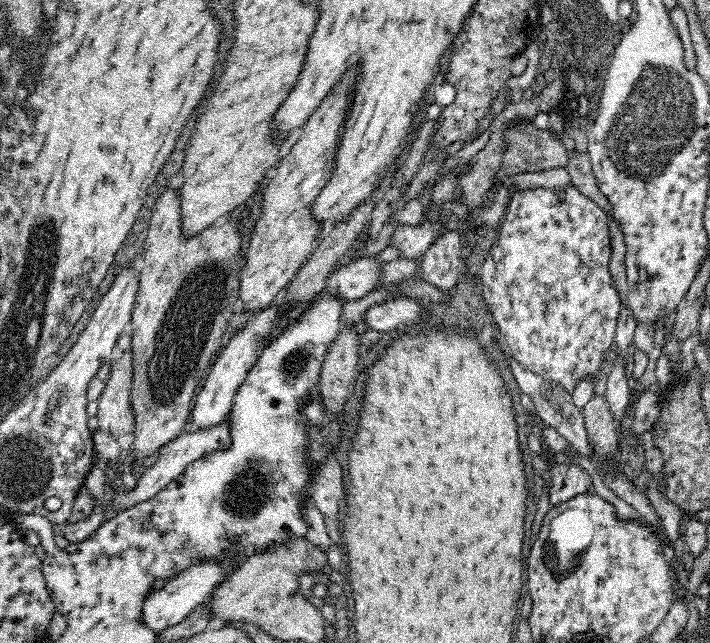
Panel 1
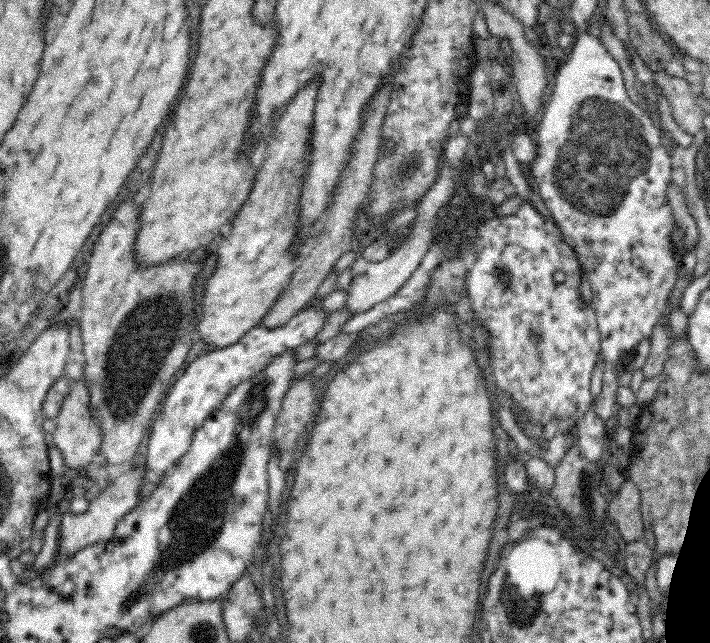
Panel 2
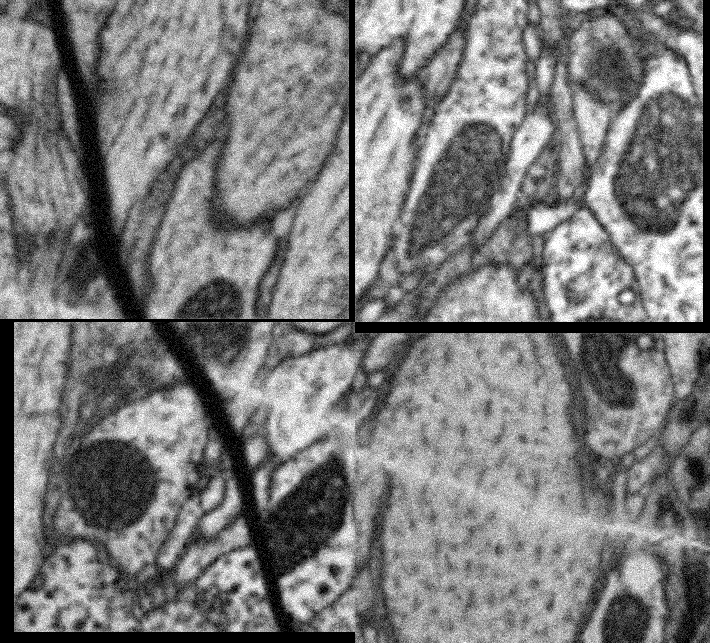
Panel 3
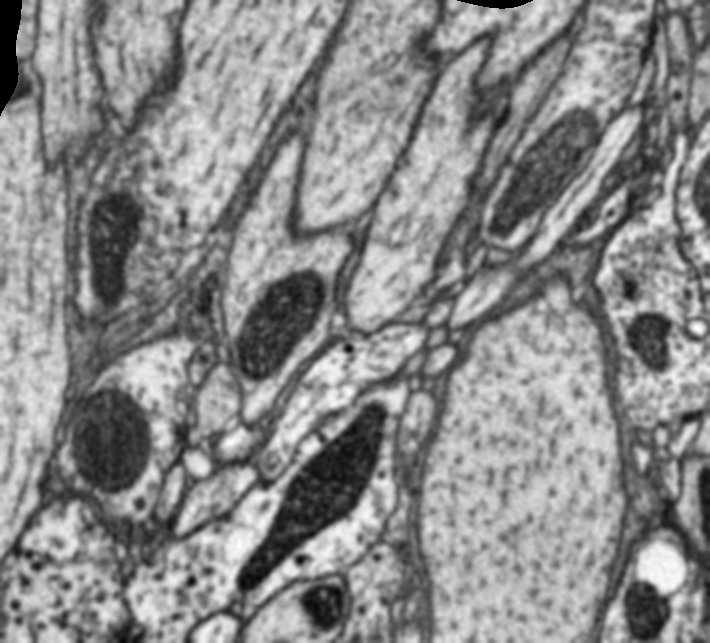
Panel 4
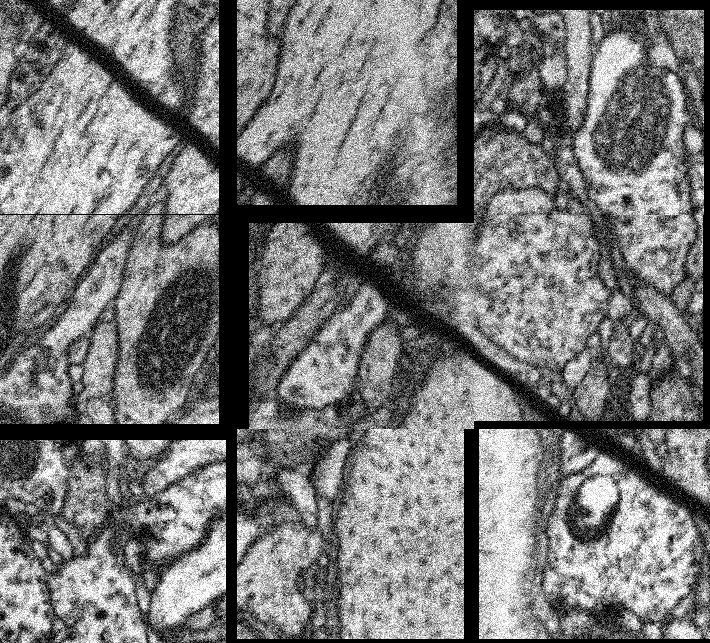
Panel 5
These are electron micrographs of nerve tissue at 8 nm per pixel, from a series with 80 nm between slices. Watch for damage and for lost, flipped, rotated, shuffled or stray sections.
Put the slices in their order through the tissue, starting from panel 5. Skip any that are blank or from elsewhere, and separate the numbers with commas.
5, 1, 2, 4, 3

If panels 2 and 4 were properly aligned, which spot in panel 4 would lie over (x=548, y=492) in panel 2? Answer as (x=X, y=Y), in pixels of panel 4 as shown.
(x=670, y=482)

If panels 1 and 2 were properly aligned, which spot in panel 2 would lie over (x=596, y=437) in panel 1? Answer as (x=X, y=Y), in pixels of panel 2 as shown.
(x=569, y=460)

